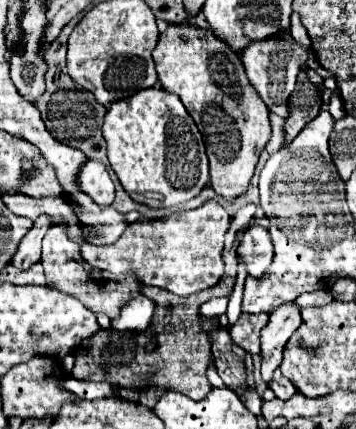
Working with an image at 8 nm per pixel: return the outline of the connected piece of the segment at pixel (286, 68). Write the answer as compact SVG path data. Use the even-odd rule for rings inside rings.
M283 32L277 38L263 40L263 42L253 42L241 54L241 62L247 70L247 76L253 84L253 88L259 92L259 96L263 98L267 108L273 114L287 120L289 118L289 96L295 90L299 68L303 66L303 62L307 62L307 52L291 38L289 32Z

